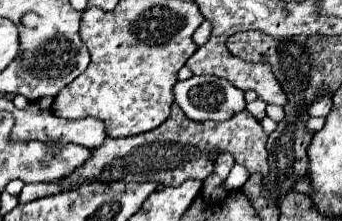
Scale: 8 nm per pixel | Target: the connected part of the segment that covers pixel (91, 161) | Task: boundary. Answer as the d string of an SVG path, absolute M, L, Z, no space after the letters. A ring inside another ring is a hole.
M173 104L169 118L161 126L157 126L145 134L137 134L137 136L105 138L105 142L101 146L91 148L91 156L85 160L85 164L75 168L71 176L61 178L59 184L65 190L71 190L73 184L91 182L91 180L97 180L97 182L121 182L121 180L123 182L157 182L163 186L179 186L187 178L205 180L213 172L213 158L209 158L209 150L213 150L213 148L219 148L223 152L233 154L235 162L245 166L251 174L259 172L265 176L269 172L269 166L267 166L269 152L267 152L265 144L267 144L267 134L263 132L261 124L247 110L237 112L233 118L229 118L225 122L193 122L193 120L185 118L185 114L181 112L181 108L177 104Z

